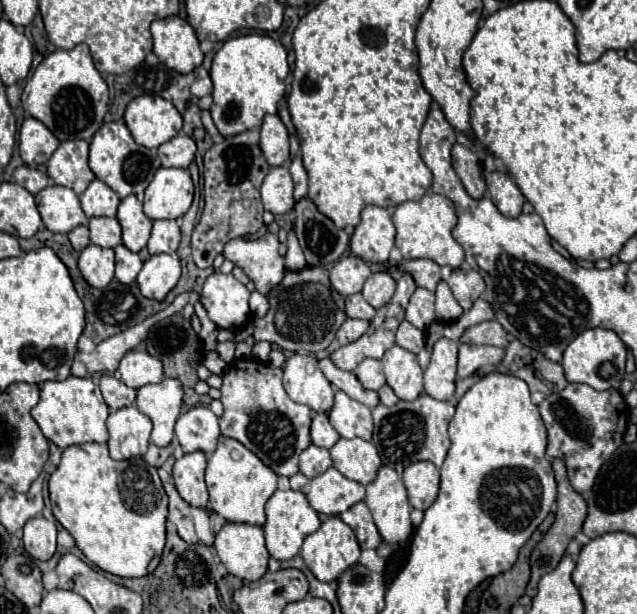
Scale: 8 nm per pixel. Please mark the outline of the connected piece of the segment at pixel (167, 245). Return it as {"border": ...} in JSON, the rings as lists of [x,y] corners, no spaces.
{"border":[[[154,221],[152,235],[148,241],[150,255],[156,253],[174,253],[180,245],[180,227],[176,221]]]}

